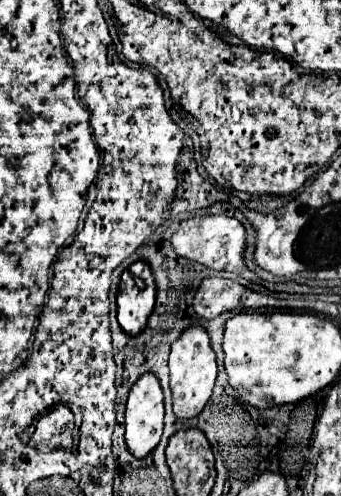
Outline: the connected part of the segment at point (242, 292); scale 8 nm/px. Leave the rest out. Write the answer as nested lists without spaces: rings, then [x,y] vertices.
[[[207,277],[201,281],[195,299],[193,309],[199,317],[213,319],[225,311],[237,309],[237,307],[267,307],[269,295],[255,293],[249,287],[243,287],[231,279],[223,277]]]

